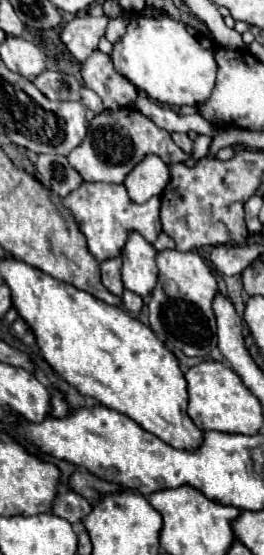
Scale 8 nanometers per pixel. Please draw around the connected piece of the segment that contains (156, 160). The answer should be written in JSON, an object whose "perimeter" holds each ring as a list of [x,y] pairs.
{"perimeter":[[[144,157],[126,177],[124,185],[128,195],[136,203],[144,203],[154,195],[160,195],[168,183],[168,167],[160,157]]]}

